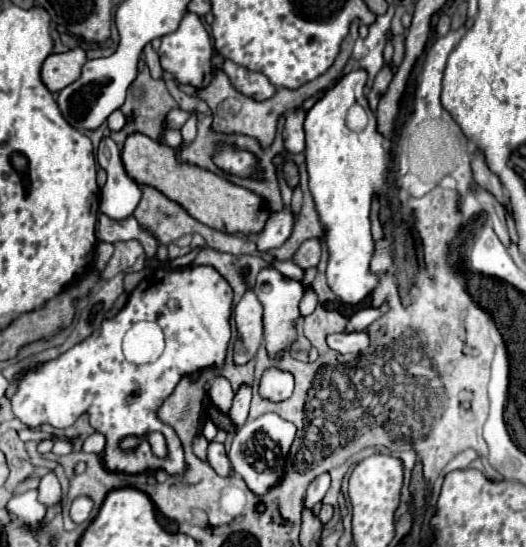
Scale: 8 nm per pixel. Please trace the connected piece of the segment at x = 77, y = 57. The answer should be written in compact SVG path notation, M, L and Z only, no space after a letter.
M81 47L61 53L61 55L57 55L57 53L49 55L49 59L45 61L45 67L41 71L43 83L47 85L47 89L51 93L59 93L61 89L65 89L67 85L71 85L73 81L79 79L81 67L85 61L87 61L85 51Z

